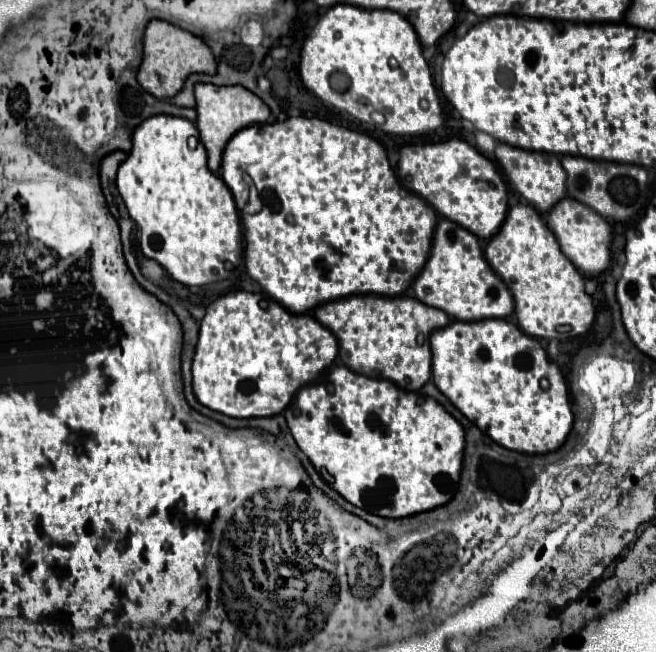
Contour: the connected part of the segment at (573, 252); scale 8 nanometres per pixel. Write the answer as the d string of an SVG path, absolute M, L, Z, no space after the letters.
M563 198L547 216L547 224L557 236L563 254L585 274L601 274L611 264L611 226L599 214L577 200Z

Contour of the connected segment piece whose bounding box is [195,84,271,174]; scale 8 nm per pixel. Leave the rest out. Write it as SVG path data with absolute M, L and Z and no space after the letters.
M197 84L195 86L195 100L197 100L197 128L199 128L199 136L201 142L207 148L209 154L209 168L211 172L219 172L221 168L221 158L223 158L223 150L227 146L227 142L231 140L231 136L239 130L243 130L245 126L251 124L265 124L271 116L271 110L267 108L267 104L257 98L253 92L249 92L243 86L215 86L215 84Z

